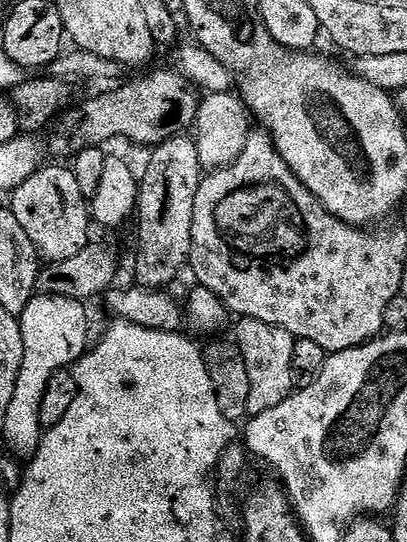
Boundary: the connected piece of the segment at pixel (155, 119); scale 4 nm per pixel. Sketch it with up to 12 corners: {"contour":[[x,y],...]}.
{"contour":[[174,67],[64,111],[48,150],[124,136],[154,146],[194,125],[200,93]]}

